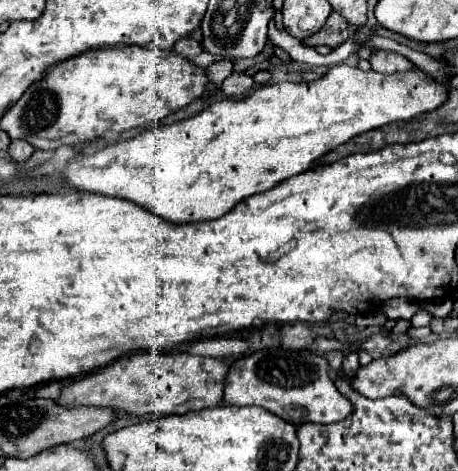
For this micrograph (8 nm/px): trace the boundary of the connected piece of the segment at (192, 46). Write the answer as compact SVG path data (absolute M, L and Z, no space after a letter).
M182 39L174 45L174 51L184 55L184 57L190 57L190 55L200 55L202 53L202 47L196 39Z

